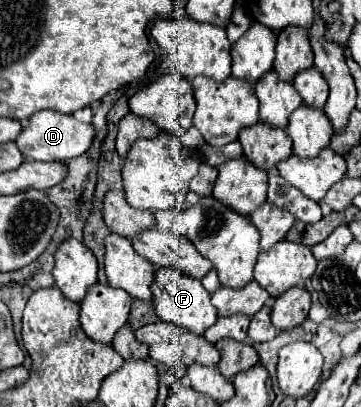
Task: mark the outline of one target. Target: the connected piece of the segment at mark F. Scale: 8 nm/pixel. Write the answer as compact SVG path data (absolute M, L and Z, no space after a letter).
M157 267L155 269L155 279L151 283L151 291L153 291L155 315L161 321L183 325L197 335L203 335L203 331L209 325L213 325L213 321L217 321L217 309L211 305L211 295L205 291L201 281L193 279L193 277L187 277L179 269Z

